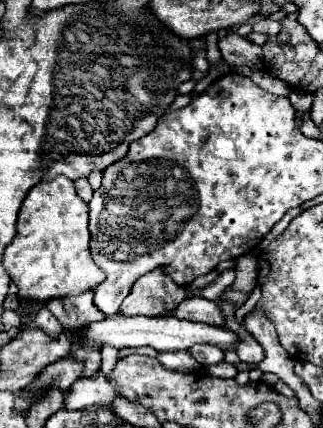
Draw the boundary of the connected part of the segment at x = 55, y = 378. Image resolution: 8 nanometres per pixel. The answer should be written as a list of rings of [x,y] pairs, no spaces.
[[[59,359],[51,365],[47,365],[47,369],[43,369],[43,373],[39,373],[39,377],[35,377],[35,383],[27,385],[25,389],[43,389],[47,385],[59,385],[61,393],[67,393],[67,389],[79,379],[83,365],[79,361],[69,361],[69,359]]]

